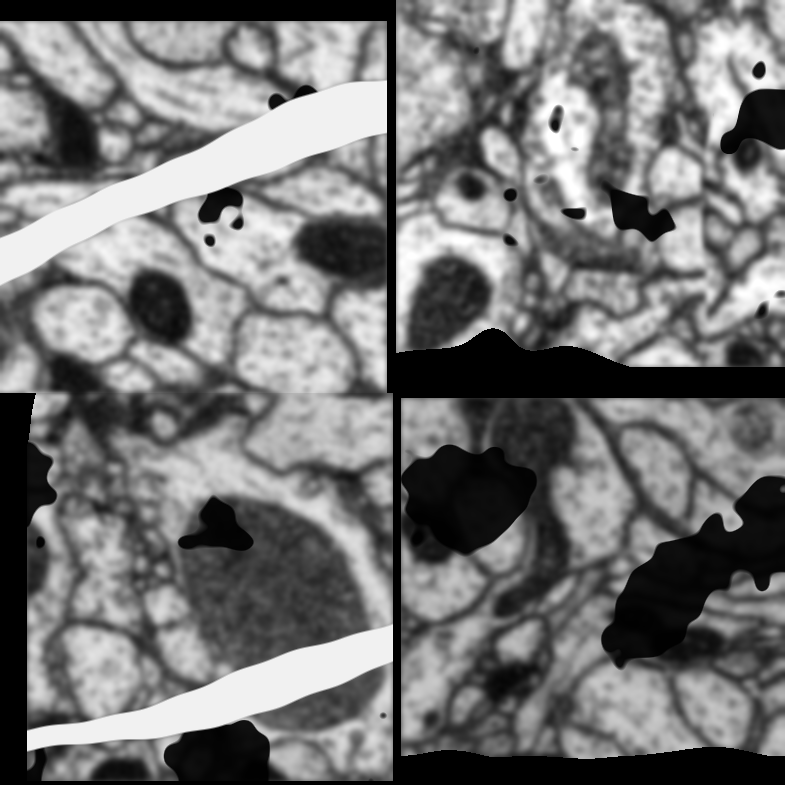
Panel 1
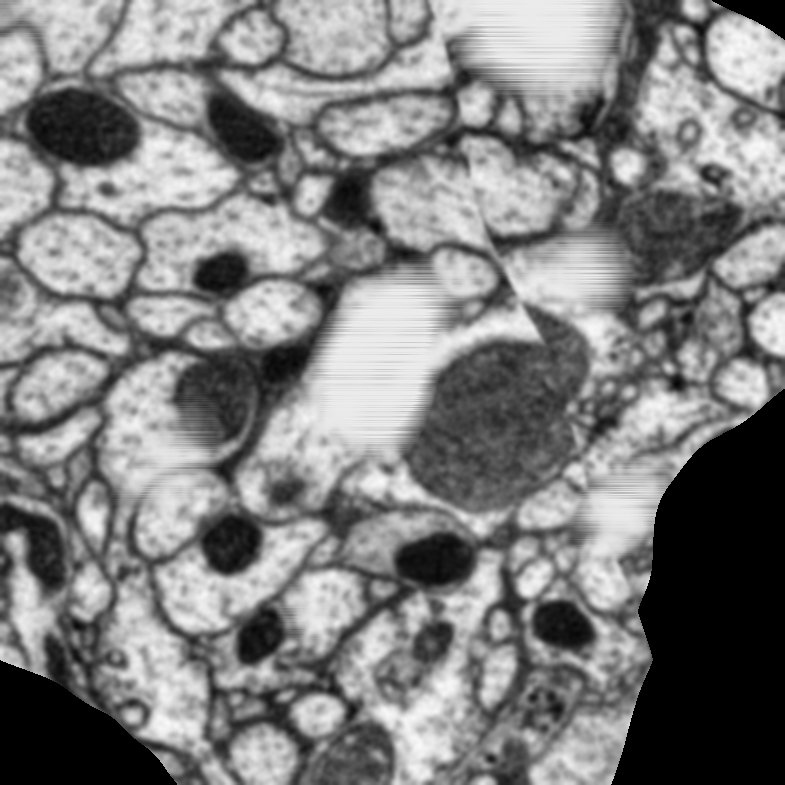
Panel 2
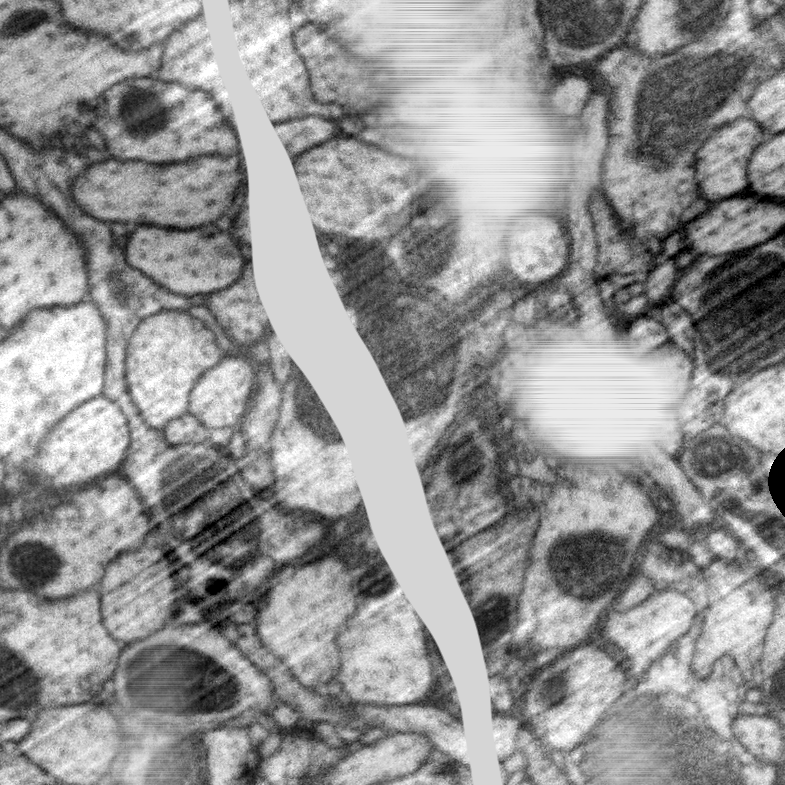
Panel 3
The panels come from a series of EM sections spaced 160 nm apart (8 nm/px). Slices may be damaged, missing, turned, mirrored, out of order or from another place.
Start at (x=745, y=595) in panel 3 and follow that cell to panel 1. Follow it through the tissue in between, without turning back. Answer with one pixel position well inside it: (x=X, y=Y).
(x=521, y=42)

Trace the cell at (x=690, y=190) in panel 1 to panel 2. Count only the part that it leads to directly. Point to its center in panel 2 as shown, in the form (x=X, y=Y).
(x=315, y=713)

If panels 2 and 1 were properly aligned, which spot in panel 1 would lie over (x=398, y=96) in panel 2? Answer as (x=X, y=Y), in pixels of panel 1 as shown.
(x=91, y=48)

